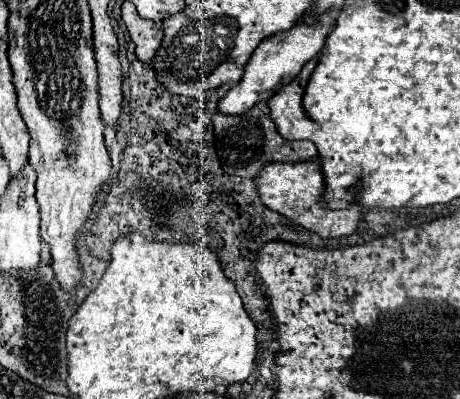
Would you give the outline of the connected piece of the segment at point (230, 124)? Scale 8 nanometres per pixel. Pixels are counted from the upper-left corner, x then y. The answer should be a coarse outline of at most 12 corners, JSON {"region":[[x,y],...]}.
{"region":[[266,102],[216,112],[222,170],[254,178],[266,162],[306,162],[312,142],[284,140]]}

